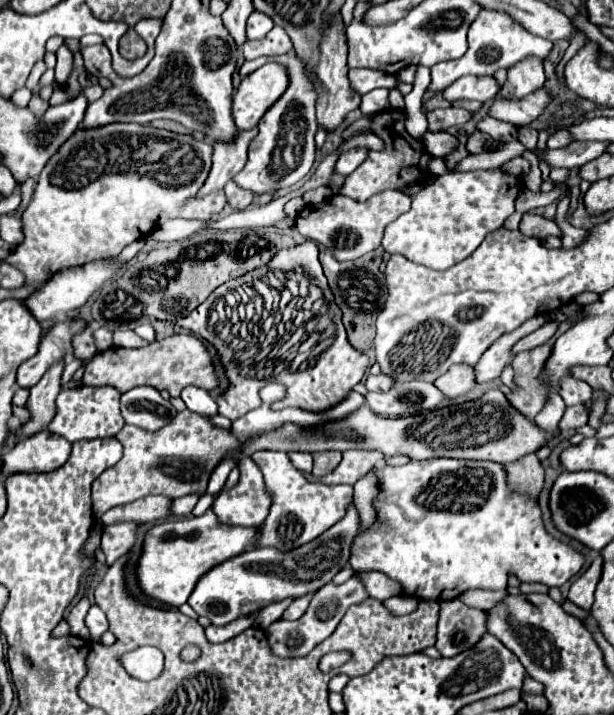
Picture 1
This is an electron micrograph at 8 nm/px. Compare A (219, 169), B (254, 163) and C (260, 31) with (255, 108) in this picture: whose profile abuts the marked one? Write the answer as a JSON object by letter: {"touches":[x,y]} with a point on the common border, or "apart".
{"A":{"touches":[248,129]},"B":{"touches":[282,93]},"C":"apart"}

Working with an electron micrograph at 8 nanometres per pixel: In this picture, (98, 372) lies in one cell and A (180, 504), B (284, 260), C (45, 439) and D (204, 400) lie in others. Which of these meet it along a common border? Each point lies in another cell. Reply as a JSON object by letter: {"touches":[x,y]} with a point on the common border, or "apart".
{"A":"apart","B":{"touches":[197,336]},"C":"apart","D":{"touches":[194,386]}}

